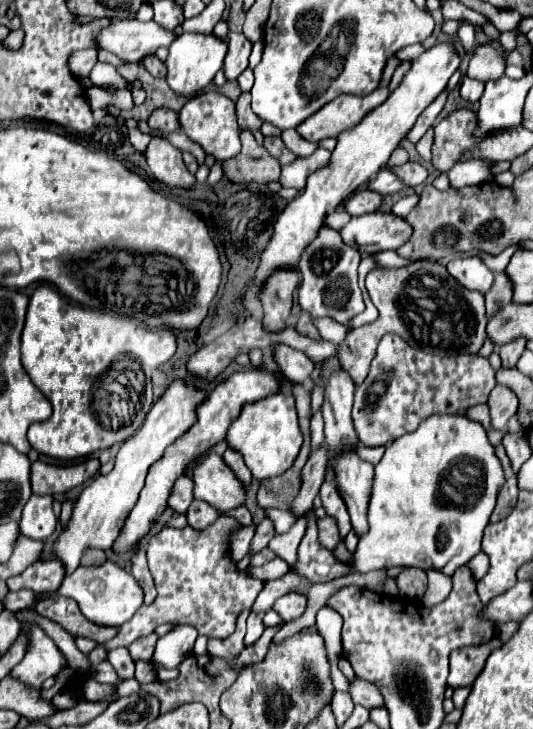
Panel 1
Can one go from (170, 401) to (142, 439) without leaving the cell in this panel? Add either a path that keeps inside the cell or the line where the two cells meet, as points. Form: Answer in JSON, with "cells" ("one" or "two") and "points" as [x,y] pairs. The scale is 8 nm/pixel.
{"cells":"one","points":[[162,427]]}

